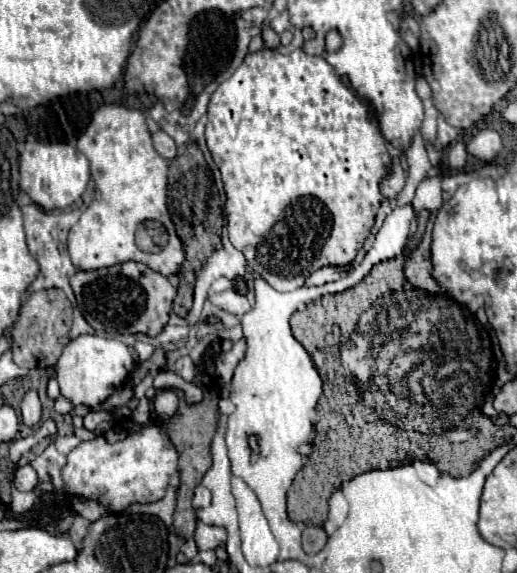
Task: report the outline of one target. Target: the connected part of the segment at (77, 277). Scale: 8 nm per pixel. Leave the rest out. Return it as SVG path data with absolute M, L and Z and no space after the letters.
M127 261L97 271L77 271L71 277L71 289L77 297L77 305L85 321L95 331L111 335L159 335L169 321L171 303L177 295L177 289L169 283L167 277L135 261Z

